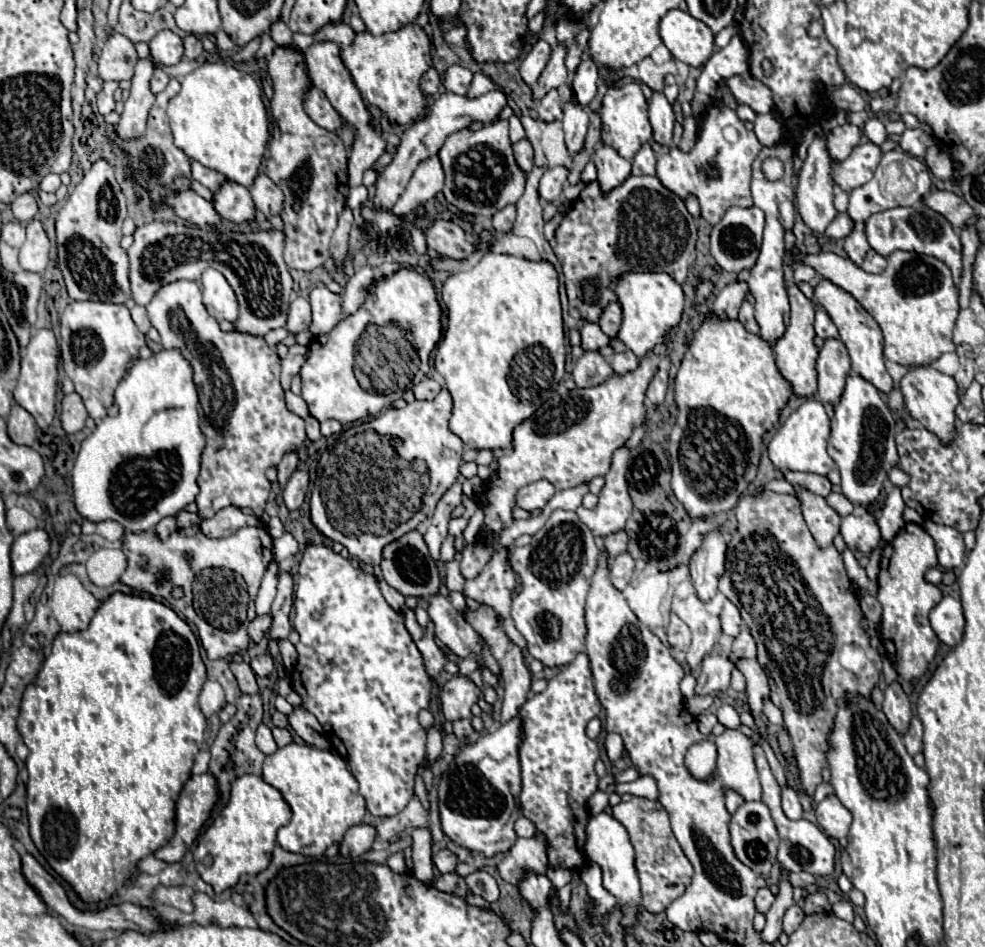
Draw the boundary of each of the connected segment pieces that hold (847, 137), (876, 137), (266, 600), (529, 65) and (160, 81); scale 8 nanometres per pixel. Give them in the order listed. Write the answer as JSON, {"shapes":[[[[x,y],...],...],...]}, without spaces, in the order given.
{"shapes":[[[[850,123],[832,129],[828,133],[828,151],[832,161],[844,161],[852,153],[852,149],[860,143],[860,139],[862,139],[860,129]]],[[[870,117],[864,125],[864,135],[872,141],[872,143],[884,143],[886,141],[886,129],[882,125],[882,121],[878,117]]],[[[272,561],[264,573],[260,591],[258,591],[258,599],[256,599],[257,615],[265,615],[271,611],[271,605],[276,595],[276,585],[278,585],[278,577],[276,577],[276,561]]],[[[538,39],[536,45],[530,49],[530,53],[524,57],[524,61],[520,65],[520,75],[528,87],[536,85],[542,69],[546,67],[546,63],[550,59],[550,51],[552,51],[550,45],[546,41]]],[[[156,67],[154,75],[152,75],[152,81],[150,81],[150,89],[152,89],[152,93],[158,95],[160,91],[166,89],[166,85],[168,85],[168,75],[166,75],[162,69]]]]}

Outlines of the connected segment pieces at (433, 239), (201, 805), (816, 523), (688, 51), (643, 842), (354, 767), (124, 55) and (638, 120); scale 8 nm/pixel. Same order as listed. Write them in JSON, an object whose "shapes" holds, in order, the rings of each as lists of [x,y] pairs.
{"shapes":[[[[436,219],[432,227],[428,227],[428,247],[436,249],[442,257],[450,259],[468,259],[478,251],[478,243],[472,241],[462,227],[452,221]]],[[[210,773],[192,775],[182,787],[182,793],[176,801],[176,833],[164,847],[154,853],[154,857],[166,863],[180,861],[210,817],[216,799],[218,791],[214,777],[210,777]]],[[[794,485],[794,491],[800,497],[804,521],[812,537],[822,547],[830,545],[834,535],[840,531],[840,521],[842,521],[840,515],[826,503],[824,497],[818,497],[800,485]]],[[[672,9],[662,17],[660,37],[672,57],[690,67],[702,67],[714,53],[712,31],[682,9]]],[[[632,797],[630,801],[620,801],[612,807],[612,815],[616,821],[620,821],[628,835],[630,843],[636,851],[636,871],[642,885],[642,905],[650,913],[662,913],[678,895],[684,893],[684,889],[690,885],[692,879],[692,865],[684,851],[680,849],[672,829],[666,809],[658,801],[650,801],[644,797]]],[[[308,543],[306,549],[304,549],[302,561],[298,565],[298,581],[296,581],[296,591],[294,591],[294,611],[296,611],[294,613],[294,629],[300,633],[300,641],[296,643],[298,659],[296,659],[294,669],[290,673],[292,689],[302,697],[302,707],[306,711],[310,711],[312,715],[316,715],[316,719],[326,729],[326,735],[328,735],[328,739],[332,743],[332,749],[342,759],[346,759],[352,775],[360,783],[360,789],[362,789],[362,795],[366,799],[368,811],[372,815],[376,815],[376,817],[390,817],[390,815],[400,813],[408,805],[408,801],[412,799],[412,795],[414,795],[414,777],[416,777],[416,771],[422,765],[424,755],[426,755],[426,729],[420,725],[418,713],[422,709],[430,709],[432,687],[434,687],[434,681],[432,681],[432,677],[426,671],[424,657],[418,651],[412,635],[408,633],[408,629],[404,625],[404,615],[400,611],[394,611],[386,603],[386,599],[384,599],[384,595],[380,591],[378,579],[372,573],[364,573],[362,569],[356,569],[350,559],[344,559],[342,555],[334,553],[332,547],[328,547],[324,543]]],[[[108,35],[104,47],[98,53],[98,73],[104,81],[122,81],[134,77],[134,67],[138,63],[138,55],[134,43],[120,35]]],[[[628,83],[624,87],[608,87],[602,99],[602,143],[630,161],[648,141],[652,141],[652,127],[646,117],[646,97],[640,85]]]]}

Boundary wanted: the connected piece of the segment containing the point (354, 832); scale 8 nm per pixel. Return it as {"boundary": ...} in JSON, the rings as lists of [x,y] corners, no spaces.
{"boundary":[[[360,823],[360,825],[354,825],[346,831],[344,839],[342,839],[342,849],[340,853],[342,855],[350,855],[350,857],[356,857],[356,855],[362,855],[366,853],[368,849],[372,849],[372,843],[376,839],[376,827],[368,825],[368,823]]]}

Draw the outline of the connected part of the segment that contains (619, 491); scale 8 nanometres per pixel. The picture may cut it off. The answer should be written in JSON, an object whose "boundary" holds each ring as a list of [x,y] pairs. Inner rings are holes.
{"boundary":[[[620,447],[618,453],[614,453],[612,457],[612,467],[606,475],[606,485],[600,491],[598,505],[594,509],[576,509],[578,517],[590,527],[596,537],[606,539],[608,535],[622,531],[632,513],[632,499],[628,495],[628,483],[624,477],[628,457],[630,451],[626,447]]]}

